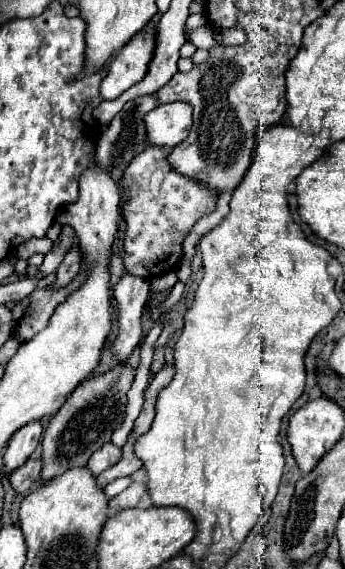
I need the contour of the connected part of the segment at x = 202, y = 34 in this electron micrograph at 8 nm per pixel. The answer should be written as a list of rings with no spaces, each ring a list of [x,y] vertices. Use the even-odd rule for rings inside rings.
[[[199,26],[195,30],[185,30],[185,36],[189,36],[189,40],[197,46],[197,48],[205,48],[209,50],[211,46],[215,46],[215,38],[211,34],[211,26]]]

